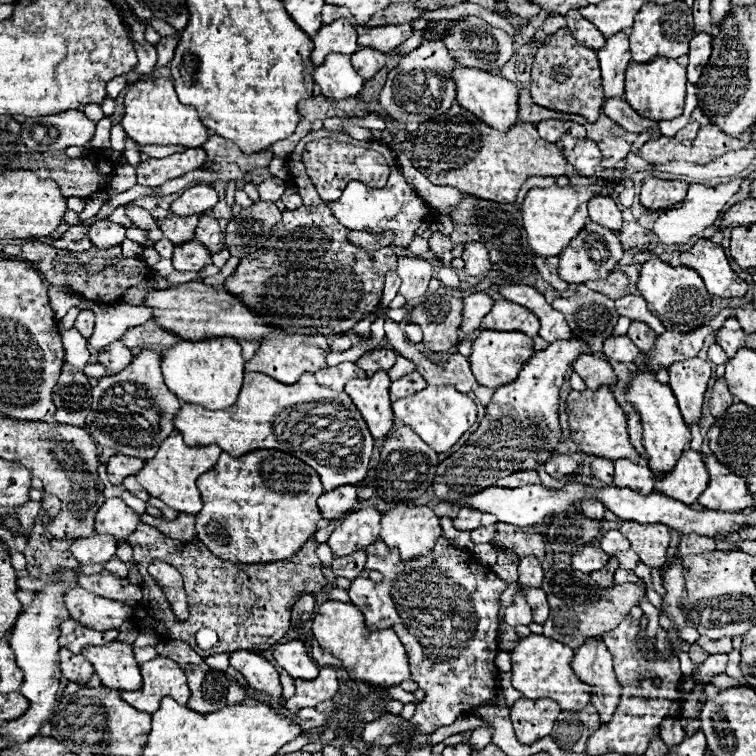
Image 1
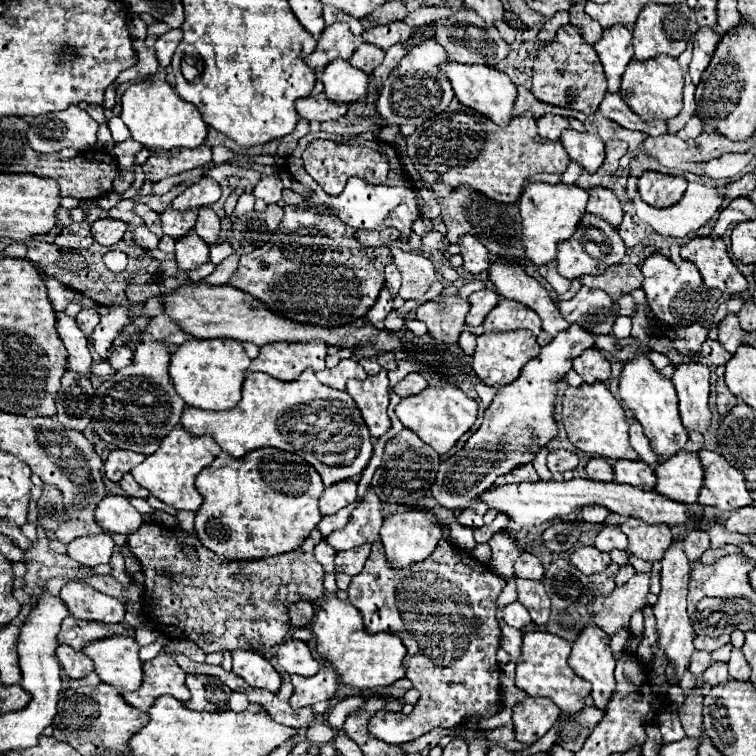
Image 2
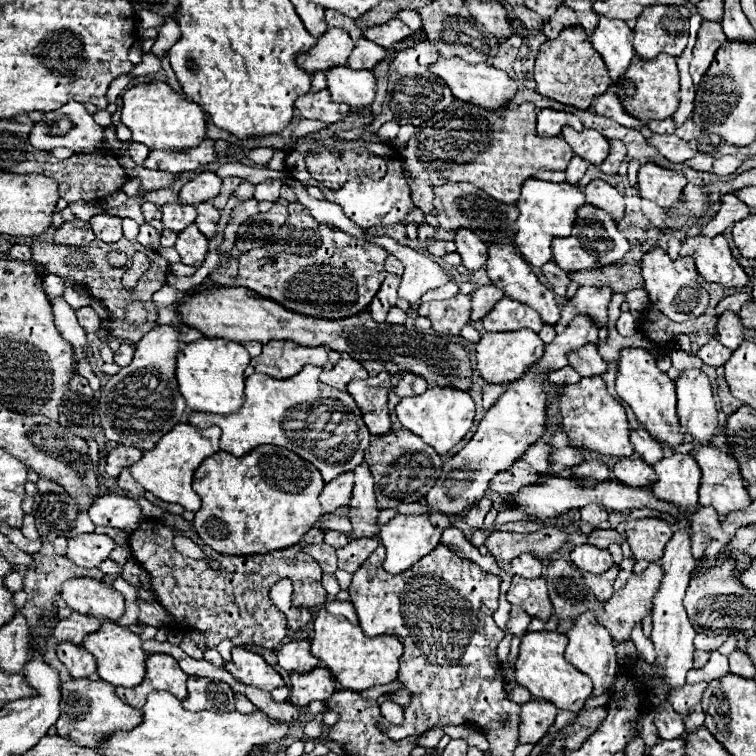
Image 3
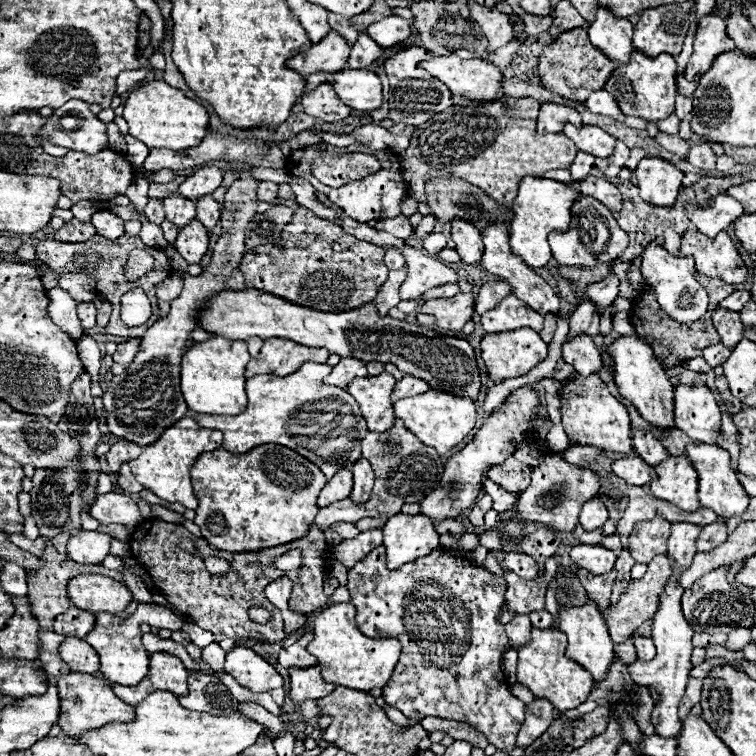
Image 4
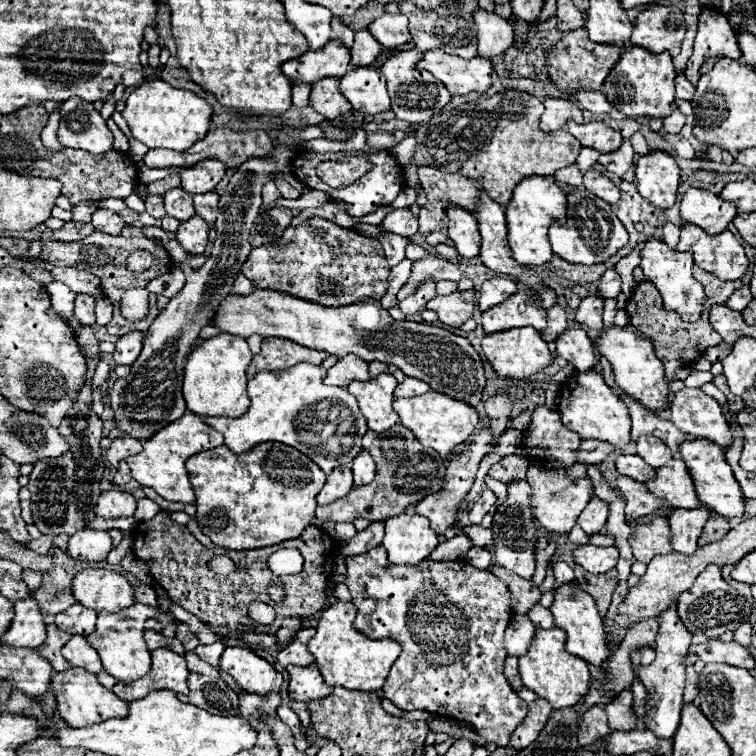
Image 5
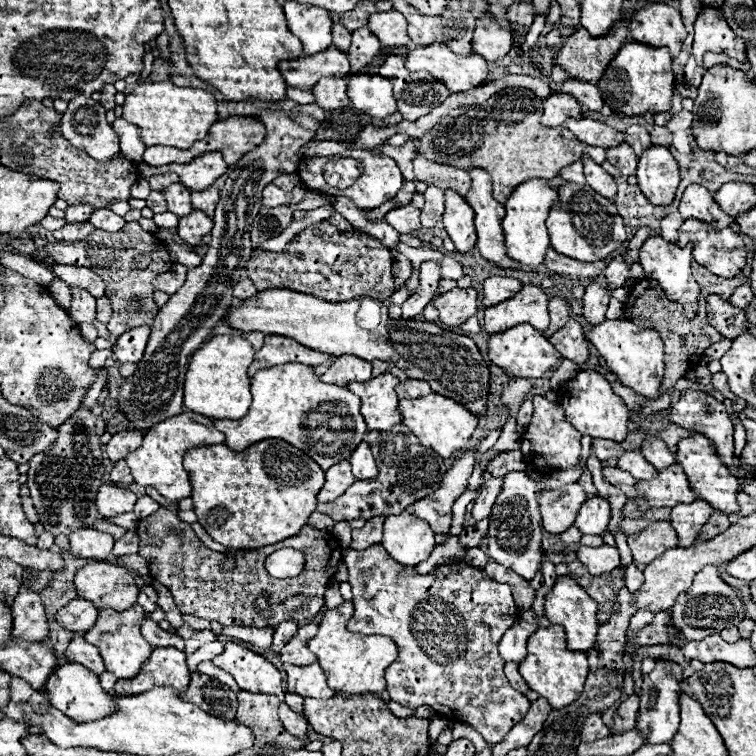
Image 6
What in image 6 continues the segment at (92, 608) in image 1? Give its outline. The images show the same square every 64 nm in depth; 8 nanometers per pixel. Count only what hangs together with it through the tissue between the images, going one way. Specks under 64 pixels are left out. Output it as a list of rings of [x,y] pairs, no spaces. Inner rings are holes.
[[[94,560],[82,566],[76,572],[74,584],[78,596],[94,602],[94,606],[100,610],[132,608],[140,592],[136,586],[136,576],[128,568],[108,560]]]

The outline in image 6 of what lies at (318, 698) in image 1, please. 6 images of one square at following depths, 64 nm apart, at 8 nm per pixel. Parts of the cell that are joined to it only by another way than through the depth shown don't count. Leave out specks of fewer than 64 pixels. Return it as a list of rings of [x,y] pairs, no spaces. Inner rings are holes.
[[[318,662],[310,666],[284,664],[284,672],[288,674],[288,684],[286,684],[288,692],[300,694],[304,698],[322,698],[322,700],[328,700],[330,696],[336,694],[332,688],[328,688],[326,674],[322,672]]]

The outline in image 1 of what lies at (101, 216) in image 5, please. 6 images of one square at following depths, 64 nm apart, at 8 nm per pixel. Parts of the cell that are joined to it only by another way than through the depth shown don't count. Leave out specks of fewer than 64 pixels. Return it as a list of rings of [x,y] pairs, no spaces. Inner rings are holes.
[[[96,220],[88,228],[88,236],[92,244],[98,248],[112,248],[112,246],[118,246],[126,238],[126,228],[110,220]]]

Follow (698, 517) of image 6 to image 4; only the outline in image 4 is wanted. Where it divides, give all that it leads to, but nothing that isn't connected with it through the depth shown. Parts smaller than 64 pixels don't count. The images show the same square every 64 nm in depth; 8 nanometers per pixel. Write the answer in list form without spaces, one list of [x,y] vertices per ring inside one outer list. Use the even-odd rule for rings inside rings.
[[[674,522],[672,534],[668,538],[668,556],[674,558],[674,566],[686,568],[690,566],[696,554],[696,538],[700,536],[702,526],[690,522]]]

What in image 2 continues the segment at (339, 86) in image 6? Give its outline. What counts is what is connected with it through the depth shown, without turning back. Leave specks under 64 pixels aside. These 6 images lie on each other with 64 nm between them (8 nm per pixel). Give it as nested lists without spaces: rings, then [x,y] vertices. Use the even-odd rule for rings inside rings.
[[[316,94],[316,96],[308,96],[308,98],[298,98],[296,100],[296,110],[300,114],[300,118],[306,120],[318,120],[318,122],[326,122],[326,120],[338,120],[340,116],[346,115],[350,104],[346,102],[332,102],[326,98],[326,94]]]

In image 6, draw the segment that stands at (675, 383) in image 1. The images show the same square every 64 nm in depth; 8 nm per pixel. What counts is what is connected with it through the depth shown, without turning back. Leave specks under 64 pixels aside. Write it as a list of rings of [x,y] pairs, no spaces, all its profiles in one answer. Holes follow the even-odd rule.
[[[688,390],[688,392],[682,392],[678,402],[674,404],[672,408],[672,416],[670,420],[690,432],[698,432],[698,434],[704,434],[716,448],[716,454],[718,458],[724,462],[724,466],[740,480],[740,488],[744,486],[744,478],[740,476],[738,468],[734,466],[734,438],[732,438],[732,420],[726,412],[726,406],[722,402],[718,402],[714,396],[706,394],[706,392],[696,392],[696,390]]]

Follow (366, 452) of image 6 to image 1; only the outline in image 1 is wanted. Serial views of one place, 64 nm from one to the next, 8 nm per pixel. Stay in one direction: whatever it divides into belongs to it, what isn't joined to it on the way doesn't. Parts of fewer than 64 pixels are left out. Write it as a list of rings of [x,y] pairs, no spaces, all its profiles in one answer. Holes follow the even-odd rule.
[[[376,506],[352,512],[328,538],[328,546],[332,548],[334,556],[338,558],[374,544],[380,532],[380,518],[382,514],[376,510]]]

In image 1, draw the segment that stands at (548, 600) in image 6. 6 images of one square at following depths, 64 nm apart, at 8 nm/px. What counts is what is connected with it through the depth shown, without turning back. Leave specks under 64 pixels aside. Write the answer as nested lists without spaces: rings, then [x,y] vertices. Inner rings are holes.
[[[588,638],[576,648],[572,664],[576,676],[594,688],[592,704],[600,714],[600,722],[608,722],[620,700],[620,684],[612,668],[612,654],[600,638]]]

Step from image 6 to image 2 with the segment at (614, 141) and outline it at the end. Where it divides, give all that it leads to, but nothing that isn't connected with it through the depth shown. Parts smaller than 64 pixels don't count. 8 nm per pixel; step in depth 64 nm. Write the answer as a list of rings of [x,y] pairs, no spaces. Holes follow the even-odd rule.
[[[566,128],[560,136],[560,142],[566,146],[570,160],[576,160],[584,170],[596,172],[604,162],[604,140],[598,134],[576,132]]]

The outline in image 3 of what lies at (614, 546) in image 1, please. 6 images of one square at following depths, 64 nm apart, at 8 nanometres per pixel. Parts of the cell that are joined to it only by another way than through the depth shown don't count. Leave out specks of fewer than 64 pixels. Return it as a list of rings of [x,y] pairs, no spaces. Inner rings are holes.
[[[594,530],[588,534],[588,542],[598,548],[608,548],[612,542],[622,542],[622,536],[616,530]]]

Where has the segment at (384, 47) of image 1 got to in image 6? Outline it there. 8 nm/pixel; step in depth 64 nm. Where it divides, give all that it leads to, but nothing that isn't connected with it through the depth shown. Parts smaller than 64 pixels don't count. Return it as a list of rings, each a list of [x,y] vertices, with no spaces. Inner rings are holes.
[[[398,10],[374,12],[368,20],[368,26],[378,36],[382,46],[406,46],[410,42],[406,18]]]

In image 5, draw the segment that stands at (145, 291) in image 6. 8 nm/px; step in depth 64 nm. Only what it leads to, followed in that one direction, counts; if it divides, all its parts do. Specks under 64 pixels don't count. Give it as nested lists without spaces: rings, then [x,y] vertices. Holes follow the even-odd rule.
[[[126,224],[122,234],[118,234],[118,236],[106,236],[106,232],[92,232],[86,240],[78,240],[78,242],[70,242],[70,244],[48,240],[42,246],[42,258],[48,260],[54,266],[72,266],[72,268],[78,268],[78,270],[86,270],[86,272],[90,272],[90,274],[94,274],[94,276],[98,276],[102,280],[102,292],[114,304],[114,316],[112,316],[112,320],[106,326],[108,334],[112,334],[112,336],[124,336],[124,334],[128,334],[132,330],[146,332],[150,328],[152,320],[160,314],[160,310],[156,308],[156,296],[154,294],[150,294],[150,306],[148,306],[148,314],[146,314],[144,320],[128,322],[120,314],[120,300],[122,300],[124,292],[128,292],[130,288],[146,288],[146,284],[150,280],[154,280],[154,278],[158,278],[158,276],[162,276],[162,274],[172,270],[172,258],[168,256],[166,248],[160,246],[156,240],[146,238],[140,228],[134,228],[134,226]],[[136,250],[144,250],[144,252],[150,252],[154,256],[154,264],[146,272],[140,272],[140,274],[134,274],[134,272],[130,272],[126,268],[128,256],[132,252],[136,252]]]

